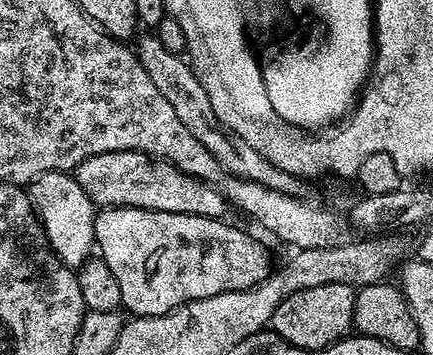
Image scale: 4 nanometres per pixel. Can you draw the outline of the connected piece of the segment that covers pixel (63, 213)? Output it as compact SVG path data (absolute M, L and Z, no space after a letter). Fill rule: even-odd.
M47 171L27 186L27 192L54 255L64 265L83 266L95 249L95 206L76 176L69 171Z

